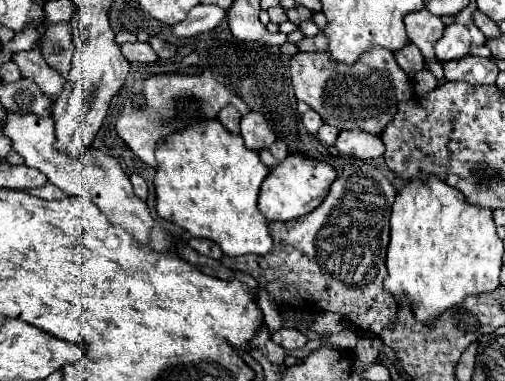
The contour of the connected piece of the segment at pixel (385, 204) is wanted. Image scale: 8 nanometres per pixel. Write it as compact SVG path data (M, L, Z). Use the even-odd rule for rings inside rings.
M347 164L333 182L331 192L325 196L323 204L315 208L315 212L309 212L299 220L289 220L287 224L279 222L267 224L269 234L273 238L273 248L271 252L267 252L267 256L257 254L243 254L237 258L223 256L221 262L231 270L251 274L259 282L259 286L271 294L271 298L277 302L279 308L311 314L337 312L345 320L349 320L353 328L379 336L383 328L387 328L389 324L393 324L393 320L397 320L397 300L383 288L383 280L387 276L385 252L389 244L389 216L393 200L395 190L379 168L375 168L373 164L361 166Z

